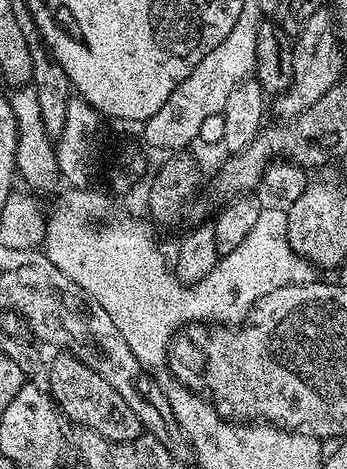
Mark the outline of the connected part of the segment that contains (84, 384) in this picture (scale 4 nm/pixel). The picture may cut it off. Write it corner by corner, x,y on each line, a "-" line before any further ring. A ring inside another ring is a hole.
61,352
56,356
58,358
53,363
50,361
47,366
47,390
74,427
86,426
84,429
88,433
98,434
108,442
130,442
142,437
139,416
135,416
131,408
127,408
123,396
119,396
119,392
115,392
115,388
111,388
111,384
107,384
107,380
103,380
99,372
91,372
91,368
87,368
87,364
83,364
83,360
79,360
74,354

